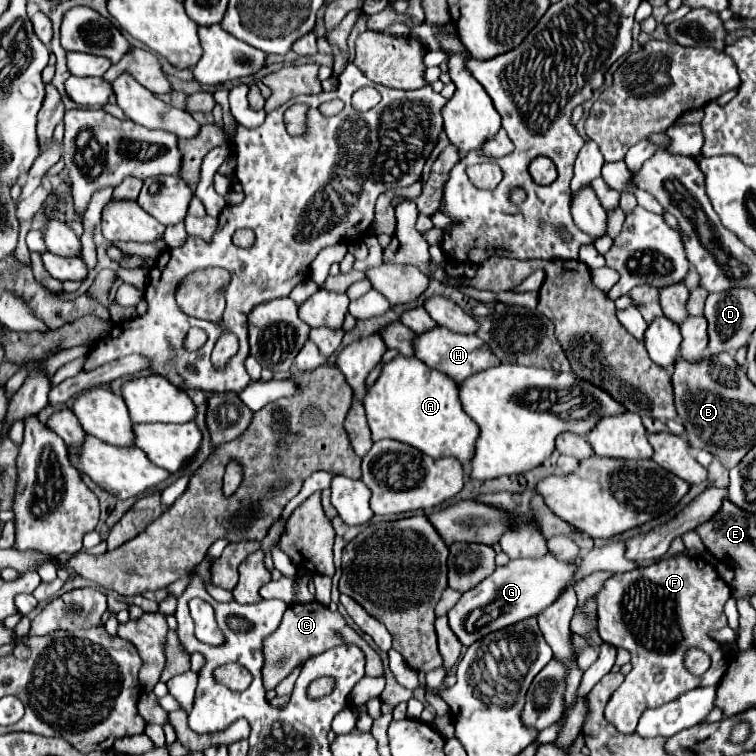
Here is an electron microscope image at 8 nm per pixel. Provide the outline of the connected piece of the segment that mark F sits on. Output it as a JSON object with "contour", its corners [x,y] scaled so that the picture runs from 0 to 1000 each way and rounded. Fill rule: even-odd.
{"contour":[[[897,737],[865,745],[852,753],[839,753],[831,758],[812,758],[799,776],[791,782],[791,837],[799,851],[823,856],[833,861],[836,866],[836,888],[828,893],[828,901],[810,917],[804,933],[802,933],[802,951],[820,967],[820,970],[839,970],[847,946],[854,938],[873,935],[897,919],[902,919],[910,911],[926,909],[926,906],[944,906],[955,898],[958,888],[963,885],[960,864],[955,858],[955,851],[942,845],[939,837],[952,835],[963,827],[963,819],[958,813],[958,798],[966,790],[966,776],[955,763],[950,763],[947,753],[934,745],[929,737]],[[910,858],[929,858],[939,866],[942,880],[937,890],[929,896],[915,893],[905,882],[905,869]]]}

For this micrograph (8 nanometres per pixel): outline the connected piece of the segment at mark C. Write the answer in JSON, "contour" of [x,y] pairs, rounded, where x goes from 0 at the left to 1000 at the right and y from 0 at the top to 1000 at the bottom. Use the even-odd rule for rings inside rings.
{"contour":[[[421,795],[384,800],[381,808],[376,811],[376,816],[373,816],[370,829],[360,840],[354,840],[349,845],[349,851],[357,851],[352,856],[352,877],[347,882],[347,903],[349,903],[352,914],[365,911],[365,906],[370,901],[376,901],[405,872],[410,872],[410,869],[415,869],[415,866],[437,858],[437,856],[452,853],[452,851],[468,851],[468,853],[474,853],[481,861],[481,866],[484,866],[484,893],[489,893],[489,896],[508,896],[503,866],[455,821],[455,816],[447,808],[437,808],[431,800],[426,800]],[[362,851],[368,851],[368,856],[362,856]],[[370,851],[389,851],[389,856],[378,858],[378,866],[376,866],[373,877],[370,877],[370,872],[373,872],[370,861],[376,861],[376,858],[370,858]]]}

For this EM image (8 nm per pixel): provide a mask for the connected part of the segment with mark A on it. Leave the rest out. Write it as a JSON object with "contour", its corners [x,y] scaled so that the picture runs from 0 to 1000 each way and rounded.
{"contour":[[[526,470],[516,480],[508,480],[505,496],[481,525],[481,541],[492,583],[524,581],[574,607],[598,602],[616,620],[622,618],[635,567],[611,541],[611,533],[606,530],[606,509],[587,493],[561,483],[556,475]]]}

